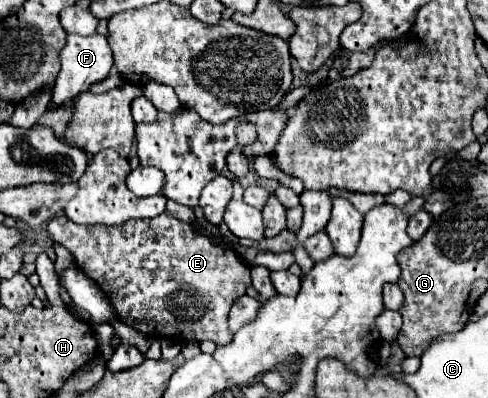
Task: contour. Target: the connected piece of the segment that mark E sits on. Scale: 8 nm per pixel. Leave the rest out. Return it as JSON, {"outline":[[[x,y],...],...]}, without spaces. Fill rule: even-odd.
{"outline":[[[167,210],[151,220],[127,220],[119,226],[79,226],[65,216],[55,216],[47,224],[47,236],[53,244],[73,254],[75,264],[107,294],[119,320],[133,326],[143,336],[167,338],[171,342],[231,342],[233,334],[227,328],[227,316],[233,302],[243,296],[247,284],[251,284],[249,266],[237,258],[231,246],[215,244],[209,236],[195,230],[193,224],[177,220]]]}

